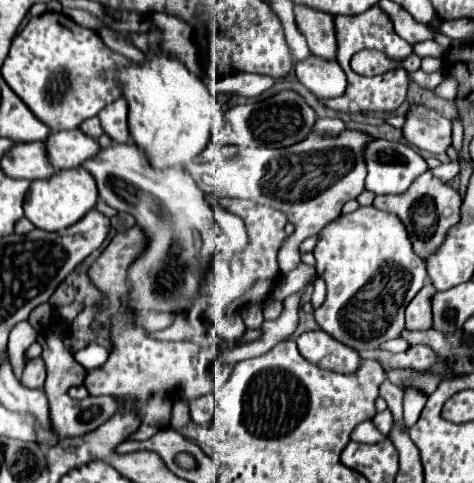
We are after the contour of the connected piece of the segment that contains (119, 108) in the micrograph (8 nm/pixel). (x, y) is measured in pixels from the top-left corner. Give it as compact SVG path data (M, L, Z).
M119 97L117 101L113 101L105 109L101 109L99 119L101 119L103 131L113 141L117 141L117 143L129 143L131 141L129 127L127 127L127 103L123 97Z

